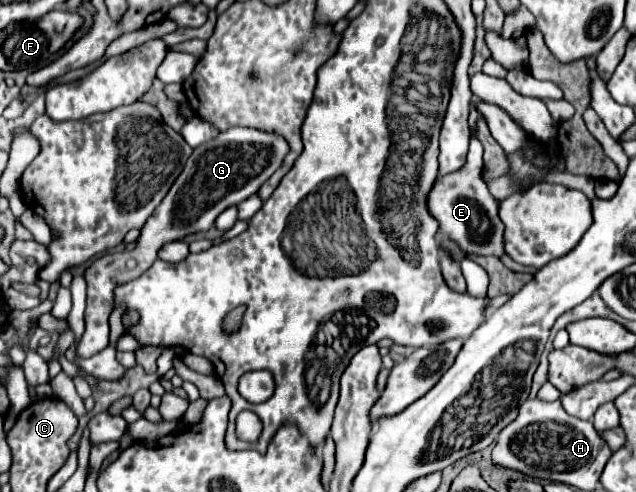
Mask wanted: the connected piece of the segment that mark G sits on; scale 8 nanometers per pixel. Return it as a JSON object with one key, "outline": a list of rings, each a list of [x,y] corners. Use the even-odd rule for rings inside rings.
{"outline":[[[232,127],[224,133],[218,133],[216,139],[206,141],[206,145],[196,147],[162,203],[154,209],[152,217],[140,229],[136,247],[132,251],[102,255],[84,271],[84,279],[88,285],[86,331],[76,347],[76,357],[86,359],[108,347],[108,317],[112,313],[116,285],[128,283],[150,269],[152,263],[158,259],[158,251],[162,245],[184,239],[192,233],[208,231],[214,225],[214,219],[224,209],[238,205],[240,201],[254,195],[260,185],[282,165],[286,153],[288,143],[280,135],[248,127]]]}

